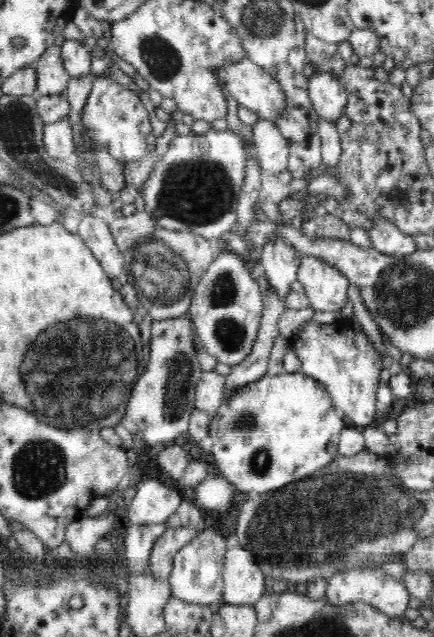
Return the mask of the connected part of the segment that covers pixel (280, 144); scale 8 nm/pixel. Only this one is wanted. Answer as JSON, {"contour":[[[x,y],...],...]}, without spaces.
{"contour":[[[259,119],[253,125],[252,132],[262,172],[278,175],[287,170],[289,165],[288,143],[275,123]]]}

